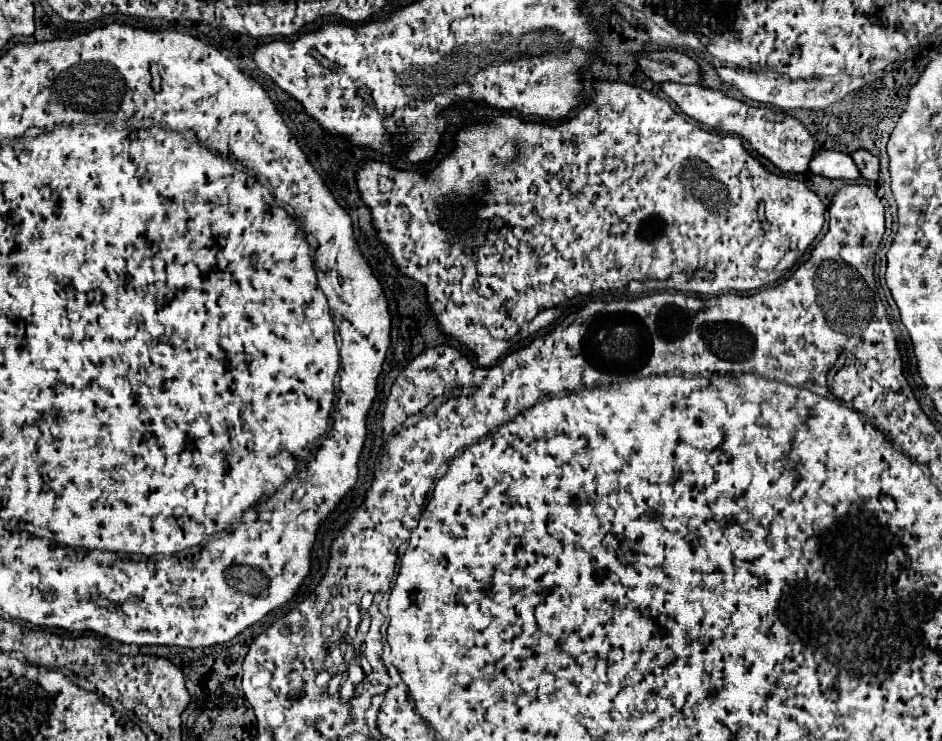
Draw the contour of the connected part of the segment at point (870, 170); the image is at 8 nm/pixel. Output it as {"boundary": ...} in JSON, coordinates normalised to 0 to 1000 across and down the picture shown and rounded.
{"boundary":[[[909,202],[904,208],[904,216],[909,219],[913,235],[924,243],[924,246],[930,246],[934,240],[934,221],[932,221],[932,213],[919,202]]]}

